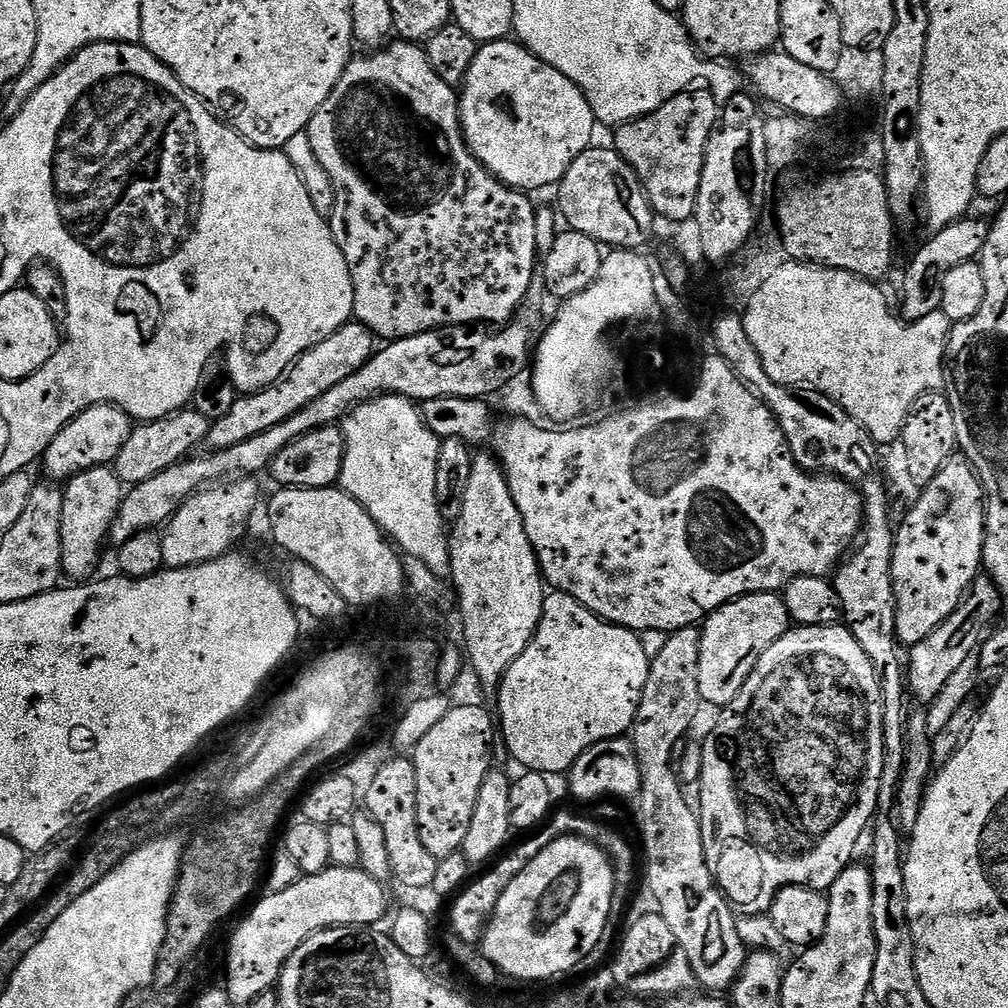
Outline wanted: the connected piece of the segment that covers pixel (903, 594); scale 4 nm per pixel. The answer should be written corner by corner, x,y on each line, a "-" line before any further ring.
963,458
949,460
931,482
923,485
921,492
924,493
894,532
892,589
896,599
896,638
904,646
930,638
958,610
969,586
981,575
984,563
984,487
972,465

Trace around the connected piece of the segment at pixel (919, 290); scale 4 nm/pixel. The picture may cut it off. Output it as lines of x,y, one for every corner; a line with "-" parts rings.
961,218
946,227
931,233
932,237
921,246
904,276
904,312
905,321
911,322
926,318
926,314
934,314
940,311
942,302
942,290
940,279
946,274
946,270
954,270
954,266
975,261
984,249
984,243
988,237
989,225
980,220
967,220

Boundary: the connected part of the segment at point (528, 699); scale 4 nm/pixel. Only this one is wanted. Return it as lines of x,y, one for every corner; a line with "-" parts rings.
549,591
532,641
506,670
499,688
498,732
504,736
513,761
529,772
564,774
590,746
623,737
636,722
642,690
648,681
649,663
637,633
601,620
573,596

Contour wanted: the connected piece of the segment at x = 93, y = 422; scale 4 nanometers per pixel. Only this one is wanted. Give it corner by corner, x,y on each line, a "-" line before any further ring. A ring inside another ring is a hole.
112,404
86,409
69,422
44,451
42,465
48,475
45,477
52,482
67,482
80,472
111,465
118,458
118,450
126,446
126,438
130,438
133,427
132,417

